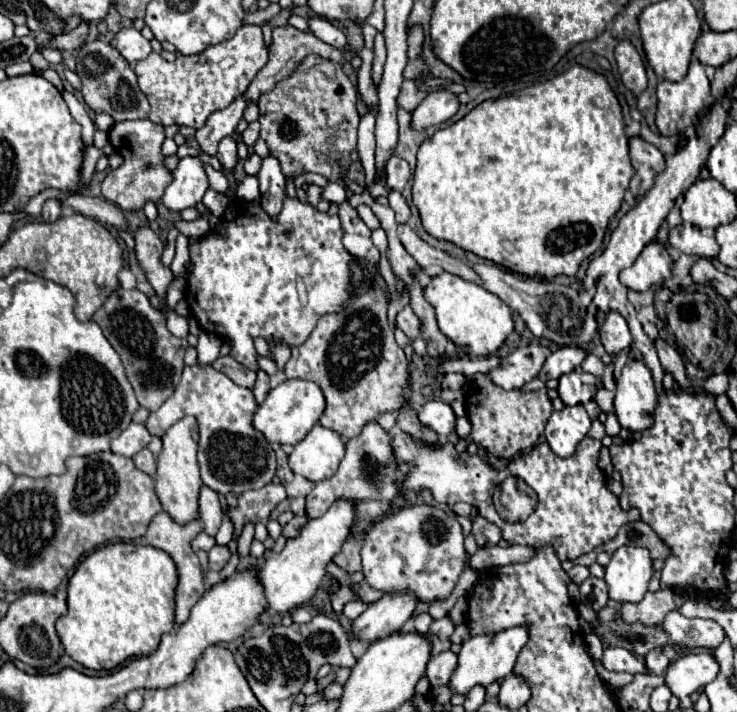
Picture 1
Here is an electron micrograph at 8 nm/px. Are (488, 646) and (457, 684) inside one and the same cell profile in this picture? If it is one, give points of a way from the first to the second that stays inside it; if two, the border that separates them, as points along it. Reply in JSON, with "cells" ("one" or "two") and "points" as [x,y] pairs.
{"cells":"one","points":[[470,663]]}

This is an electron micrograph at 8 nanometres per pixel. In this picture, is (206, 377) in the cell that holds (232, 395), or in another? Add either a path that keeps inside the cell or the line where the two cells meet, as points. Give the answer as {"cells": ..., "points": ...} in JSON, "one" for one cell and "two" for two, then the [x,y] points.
{"cells":"one","points":[[226,393],[215,390]]}

